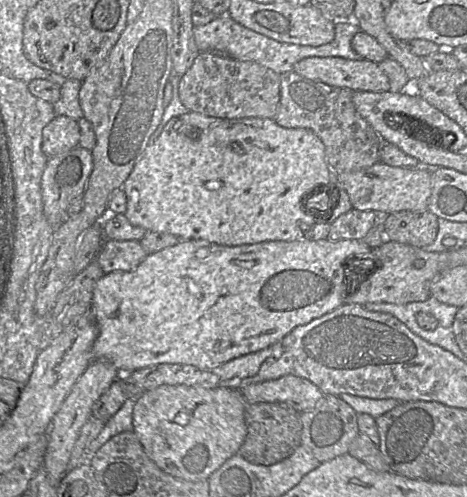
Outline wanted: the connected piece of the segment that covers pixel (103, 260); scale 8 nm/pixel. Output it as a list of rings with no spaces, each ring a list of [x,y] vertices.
[[[105,239],[97,254],[98,263],[104,274],[136,268],[148,253],[138,240]]]

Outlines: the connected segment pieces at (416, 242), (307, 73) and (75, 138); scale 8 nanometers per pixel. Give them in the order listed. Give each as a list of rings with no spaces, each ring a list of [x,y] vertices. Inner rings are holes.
[[[428,209],[401,211],[386,215],[384,234],[387,240],[422,248],[432,244],[438,233],[438,217]]]
[[[307,57],[293,71],[305,78],[352,91],[389,91],[390,82],[378,63],[342,57]]]
[[[56,116],[42,131],[42,151],[48,158],[77,147],[79,141],[79,124],[67,116]]]

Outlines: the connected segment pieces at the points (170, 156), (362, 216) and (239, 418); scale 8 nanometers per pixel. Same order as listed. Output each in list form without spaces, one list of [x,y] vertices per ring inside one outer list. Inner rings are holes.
[[[187,112],[173,117],[163,127],[159,137],[146,147],[142,157],[135,164],[122,189],[127,199],[125,216],[134,226],[140,226],[146,231],[170,233],[181,240],[204,239],[216,244],[238,246],[255,244],[265,241],[294,241],[304,239],[303,233],[321,219],[321,212],[329,213],[328,199],[335,198],[336,174],[325,157],[325,146],[321,139],[308,128],[285,128],[278,125],[274,119],[246,117],[239,119],[224,119],[205,116],[197,112]]]
[[[351,209],[330,223],[328,239],[361,240],[375,225],[377,213]]]
[[[161,385],[155,389],[144,392],[136,399],[136,405],[133,410],[133,431],[141,442],[148,457],[164,472],[187,481],[207,480],[209,476],[220,468],[229,458],[239,453],[247,435],[245,406],[246,401],[239,389],[226,387],[207,388],[188,385]]]

